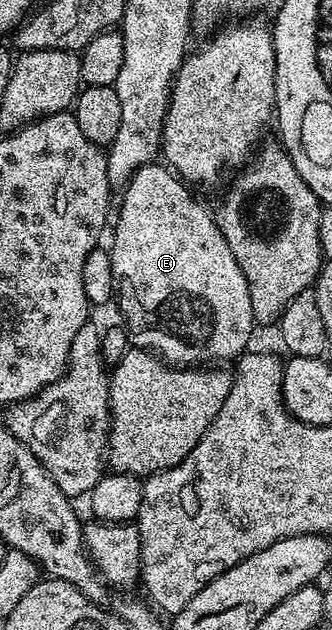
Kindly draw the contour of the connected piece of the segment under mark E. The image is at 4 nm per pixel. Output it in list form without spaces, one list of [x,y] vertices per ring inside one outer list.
[[[151,164],[140,168],[130,177],[121,191],[122,207],[119,210],[117,207],[116,210],[118,223],[114,226],[114,243],[108,246],[116,303],[118,302],[118,310],[122,313],[127,328],[130,329],[129,345],[139,350],[149,350],[150,353],[157,354],[163,362],[169,362],[171,366],[179,368],[198,368],[203,364],[226,364],[229,358],[237,359],[247,349],[249,336],[256,327],[252,312],[252,296],[248,296],[250,287],[248,280],[244,280],[244,272],[240,272],[240,264],[236,264],[236,256],[232,256],[232,248],[228,248],[228,242],[224,240],[217,222],[214,221],[213,213],[209,209],[206,211],[190,193],[192,193],[191,187],[165,165]]]

